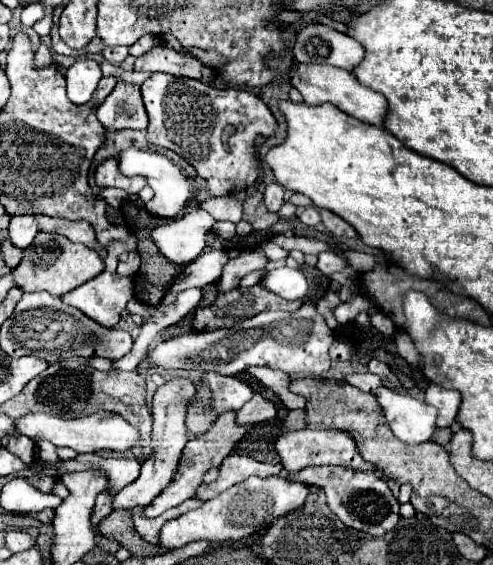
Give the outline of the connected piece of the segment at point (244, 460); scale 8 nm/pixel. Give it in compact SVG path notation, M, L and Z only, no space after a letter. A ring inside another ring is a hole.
M229 455L219 465L219 477L217 477L217 481L213 481L209 485L201 485L197 489L197 493L195 493L195 499L207 501L207 499L215 497L217 493L225 491L227 487L245 481L251 475L271 477L271 475L279 475L281 469L283 469L281 465L259 463L259 461L255 461L253 457L247 457L247 455Z

